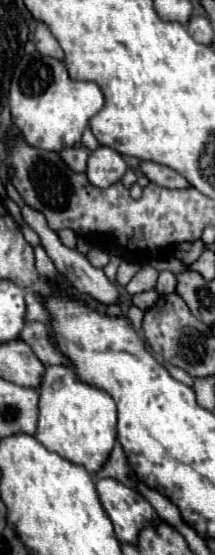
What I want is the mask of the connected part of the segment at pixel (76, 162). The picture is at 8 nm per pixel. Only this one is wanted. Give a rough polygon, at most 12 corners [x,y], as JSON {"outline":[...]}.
{"outline":[[85,146],[61,150],[71,170],[85,172],[89,150]]}

